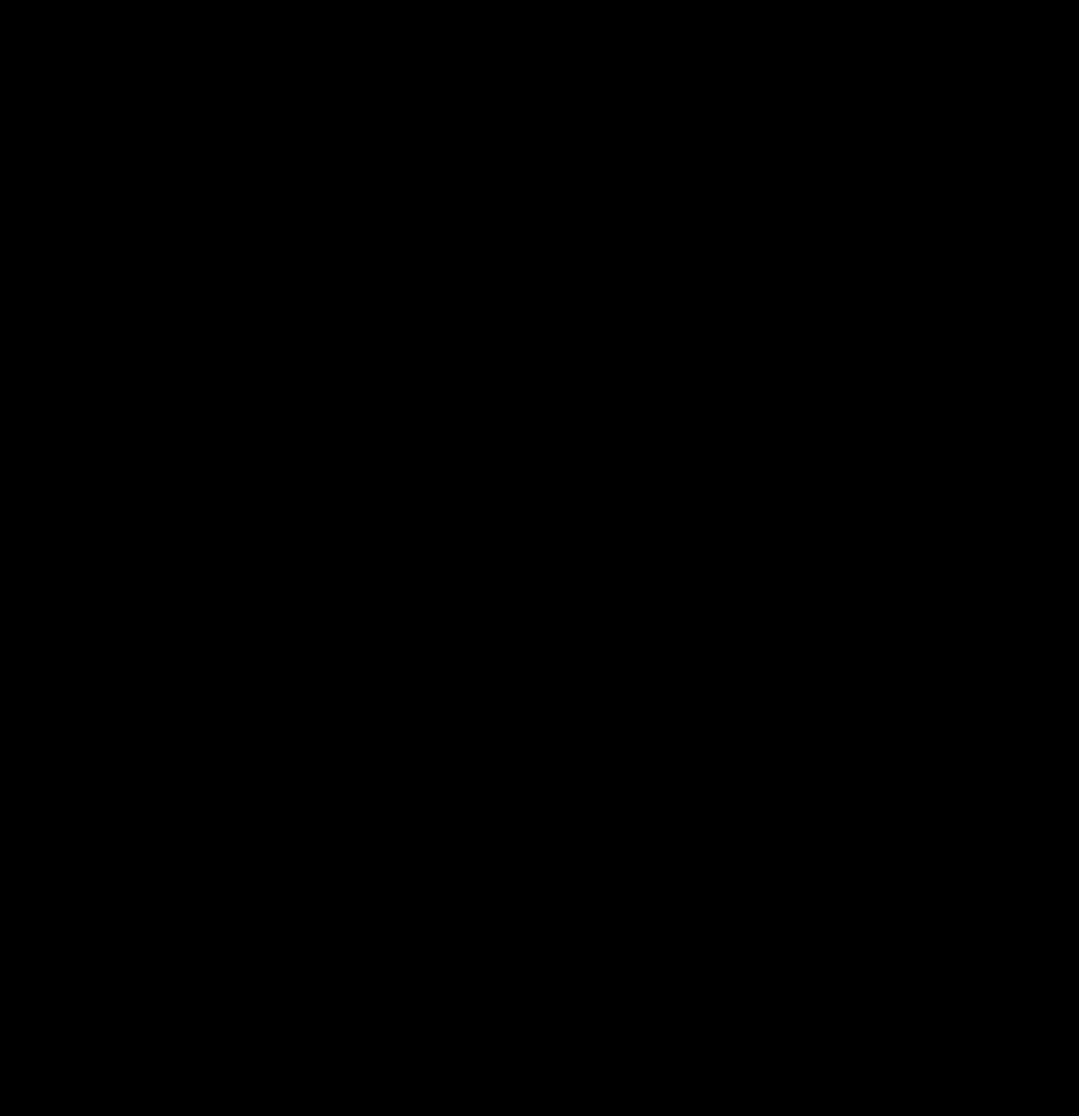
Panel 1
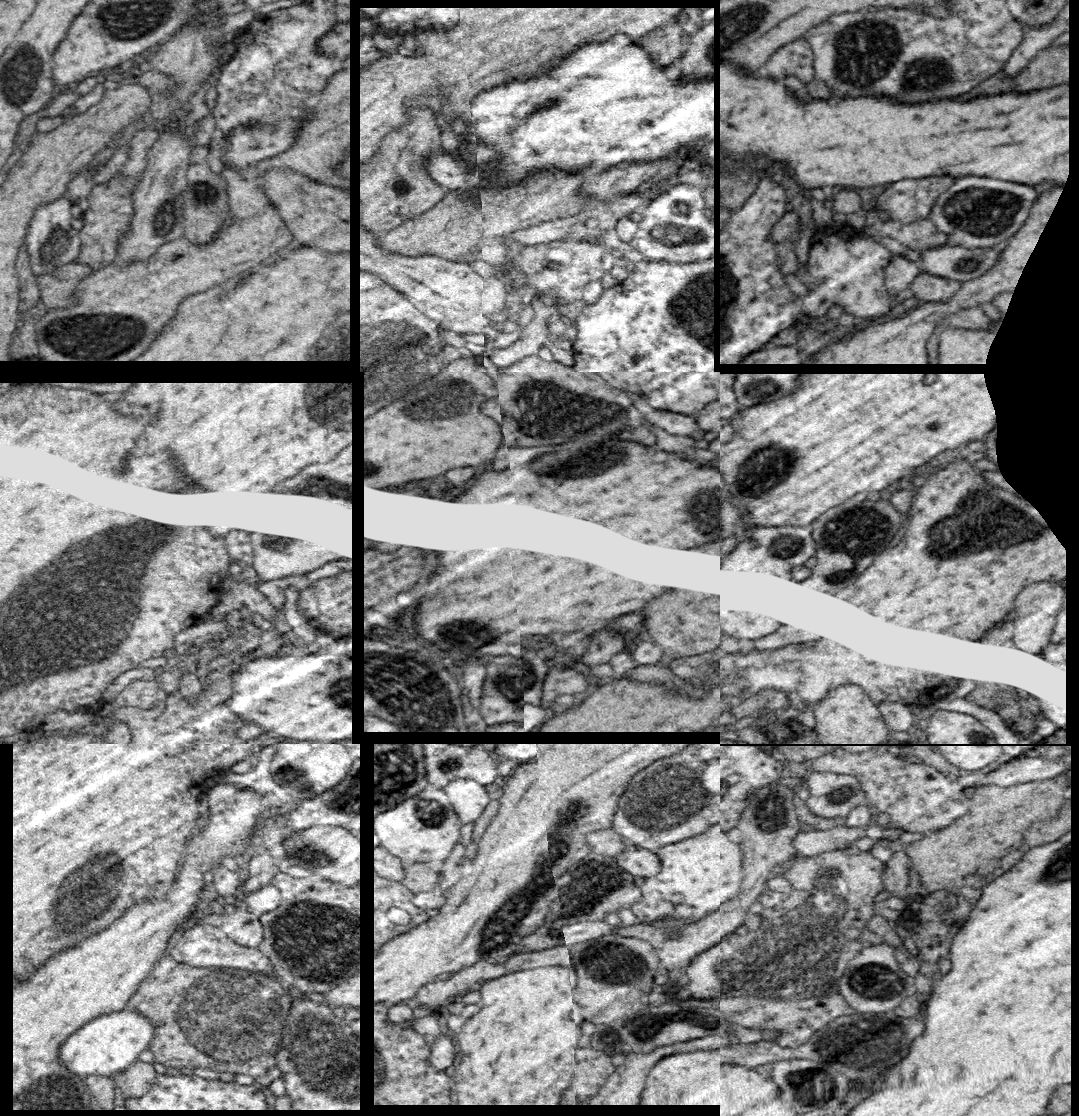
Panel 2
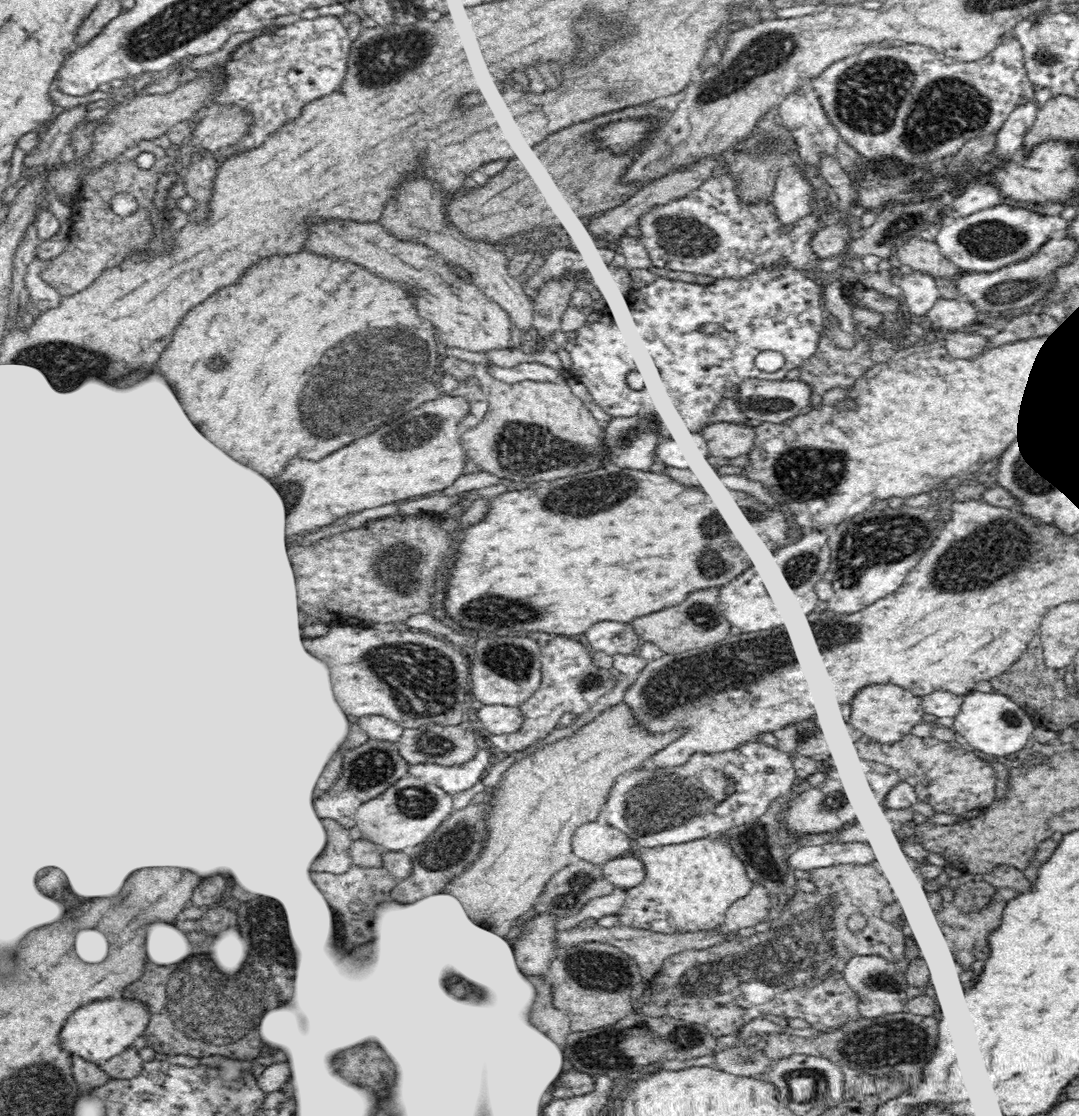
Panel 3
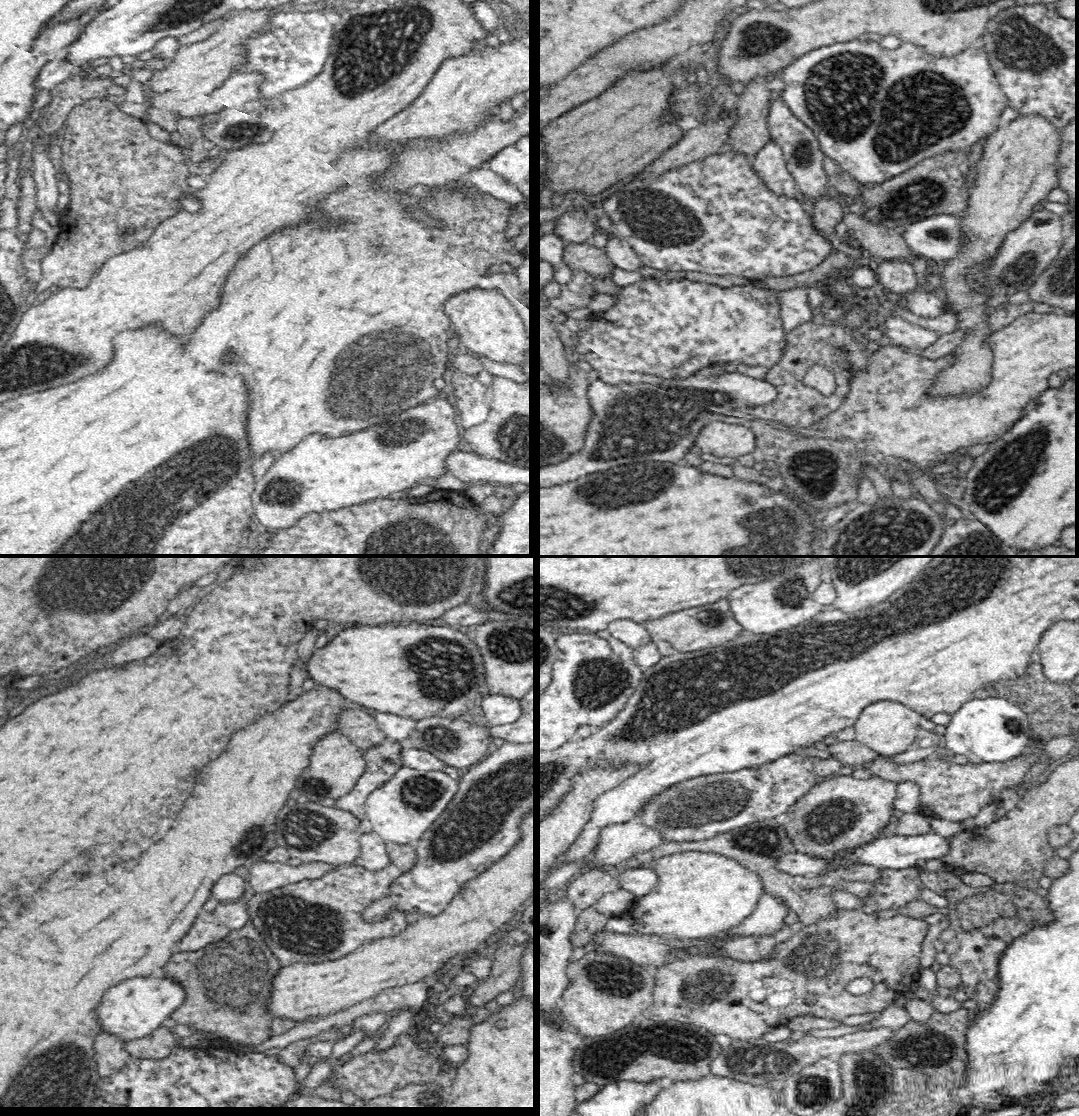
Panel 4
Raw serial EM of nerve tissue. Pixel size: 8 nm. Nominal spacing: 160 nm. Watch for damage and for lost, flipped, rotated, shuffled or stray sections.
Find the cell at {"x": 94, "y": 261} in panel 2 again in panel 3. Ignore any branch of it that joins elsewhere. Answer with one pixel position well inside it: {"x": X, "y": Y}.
{"x": 97, "y": 240}

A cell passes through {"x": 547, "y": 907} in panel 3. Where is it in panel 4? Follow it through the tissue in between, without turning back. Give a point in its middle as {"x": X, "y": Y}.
{"x": 585, "y": 891}

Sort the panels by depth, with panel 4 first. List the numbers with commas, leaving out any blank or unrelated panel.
4, 3, 2

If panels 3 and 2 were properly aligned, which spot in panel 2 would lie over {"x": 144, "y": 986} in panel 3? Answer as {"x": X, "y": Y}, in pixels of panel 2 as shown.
{"x": 167, "y": 993}

